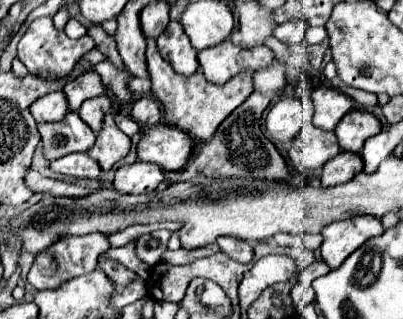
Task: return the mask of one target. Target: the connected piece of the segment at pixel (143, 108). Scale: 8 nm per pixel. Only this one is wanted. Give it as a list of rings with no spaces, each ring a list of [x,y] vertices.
[[[144,96],[134,102],[132,116],[140,124],[158,124],[160,122],[160,102],[154,96]]]

